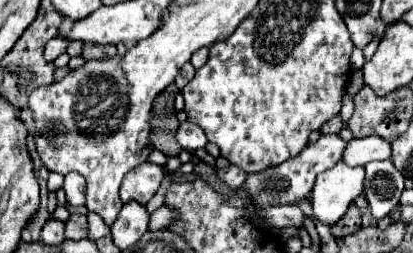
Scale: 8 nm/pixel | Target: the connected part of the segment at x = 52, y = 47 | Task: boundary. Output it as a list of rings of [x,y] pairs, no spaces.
[[[57,36],[55,40],[49,40],[47,46],[45,46],[45,60],[47,60],[47,62],[55,62],[55,58],[65,52],[67,44],[69,44],[69,42],[67,42],[63,36]]]

